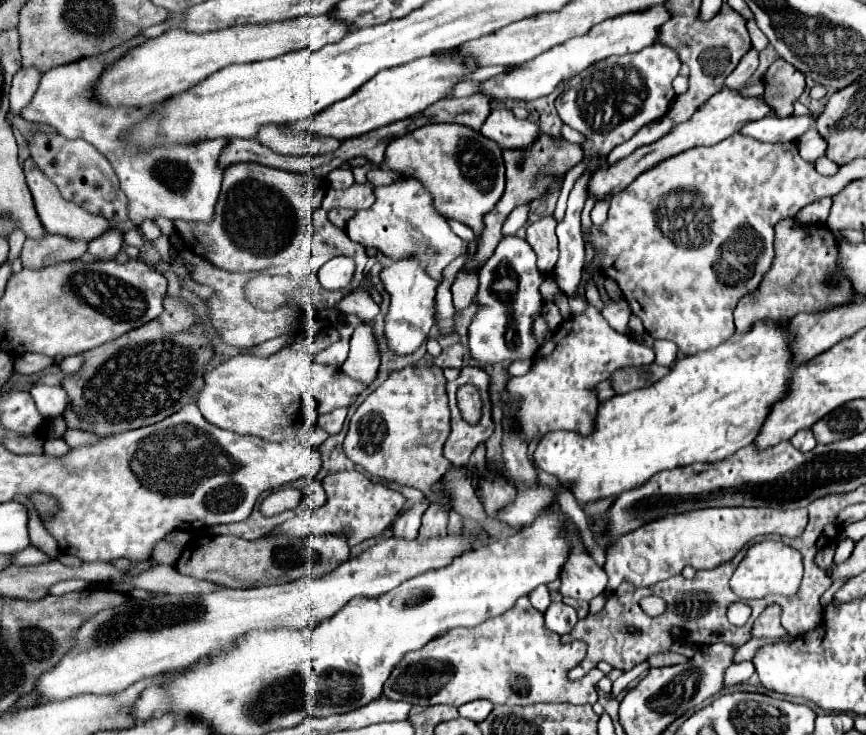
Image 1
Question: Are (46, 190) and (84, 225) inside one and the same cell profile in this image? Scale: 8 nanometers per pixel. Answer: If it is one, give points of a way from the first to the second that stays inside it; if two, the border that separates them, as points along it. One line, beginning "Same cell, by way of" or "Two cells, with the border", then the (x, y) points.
Same cell, by way of (63, 212)

